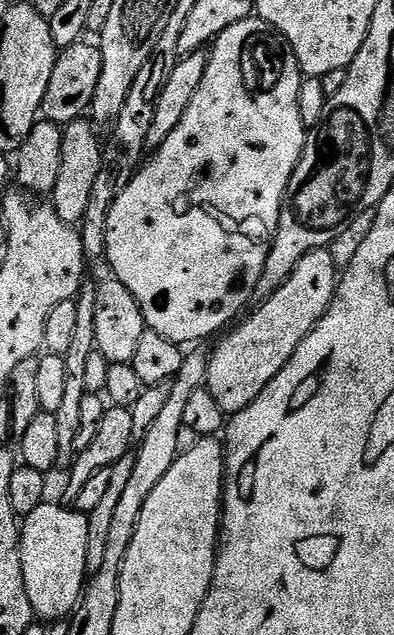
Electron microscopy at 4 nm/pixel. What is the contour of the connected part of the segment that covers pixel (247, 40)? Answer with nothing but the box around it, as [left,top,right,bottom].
[104,18,306,346]

